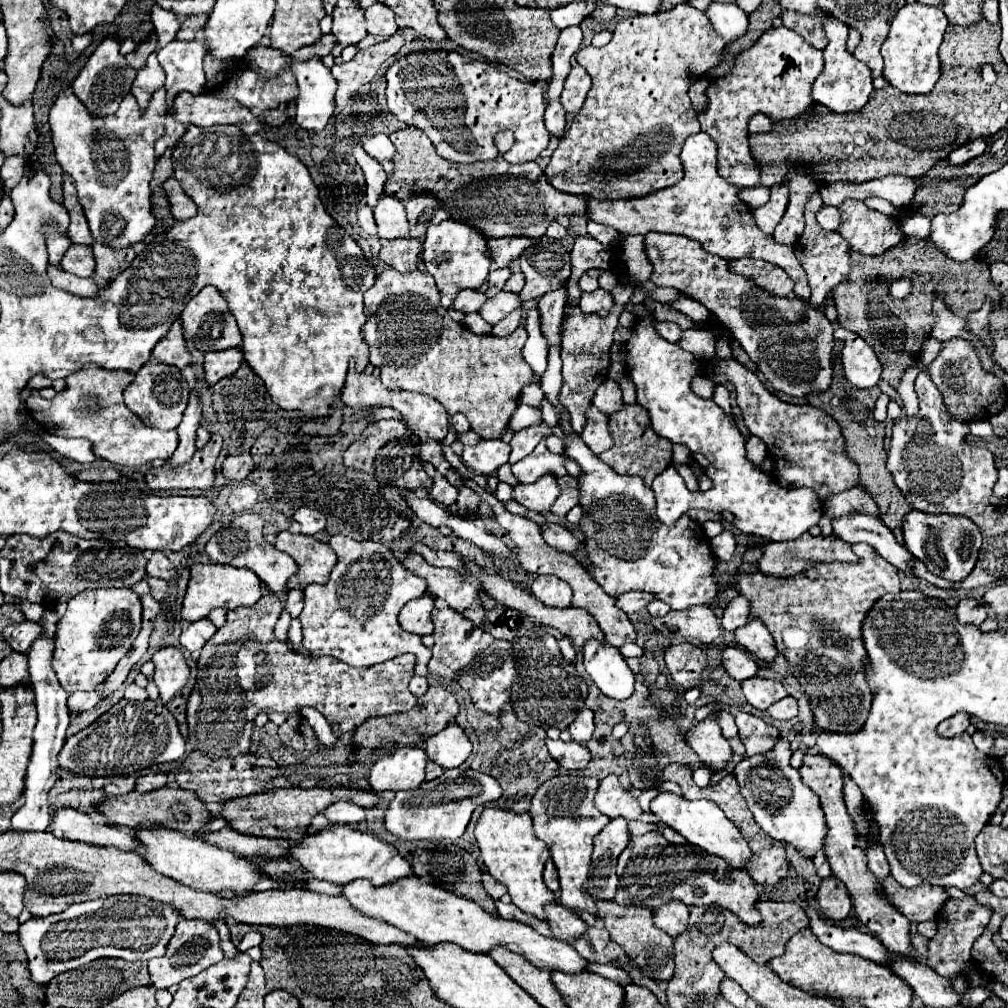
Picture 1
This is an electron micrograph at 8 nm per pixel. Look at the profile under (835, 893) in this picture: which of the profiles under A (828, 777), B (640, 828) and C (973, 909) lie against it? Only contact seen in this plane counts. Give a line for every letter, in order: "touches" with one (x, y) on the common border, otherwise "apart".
A: touches (846, 889)
B: apart
C: apart

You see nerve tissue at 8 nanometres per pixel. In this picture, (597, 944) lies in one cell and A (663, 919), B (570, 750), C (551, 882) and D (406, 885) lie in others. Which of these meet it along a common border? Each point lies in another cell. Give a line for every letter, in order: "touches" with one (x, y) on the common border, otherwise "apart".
A: apart
B: apart
C: apart
D: touches (578, 952)

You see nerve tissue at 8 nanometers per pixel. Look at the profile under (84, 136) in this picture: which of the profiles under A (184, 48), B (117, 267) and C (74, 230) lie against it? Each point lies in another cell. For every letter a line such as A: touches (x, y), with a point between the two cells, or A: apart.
A: touches (166, 109)
B: touches (111, 247)
C: touches (81, 205)

